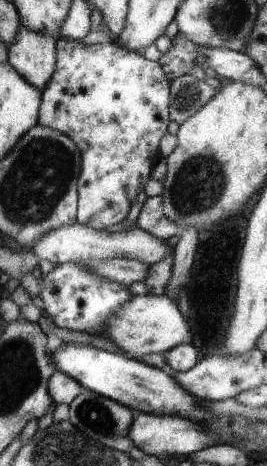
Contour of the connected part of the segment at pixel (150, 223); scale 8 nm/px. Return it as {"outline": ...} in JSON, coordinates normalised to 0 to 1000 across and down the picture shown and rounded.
{"outline":[[[607,418],[554,421],[539,440],[532,440],[506,483],[588,511],[610,513],[637,511],[648,504],[674,504],[682,498],[674,487],[618,464]]]}

